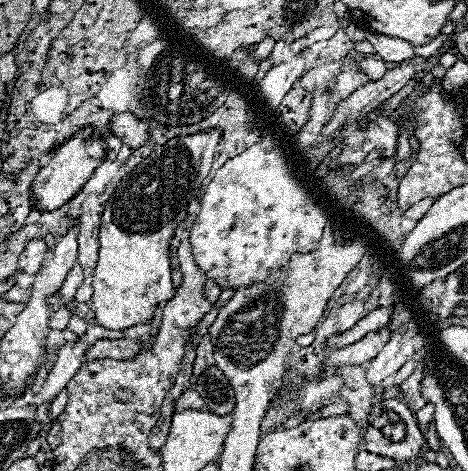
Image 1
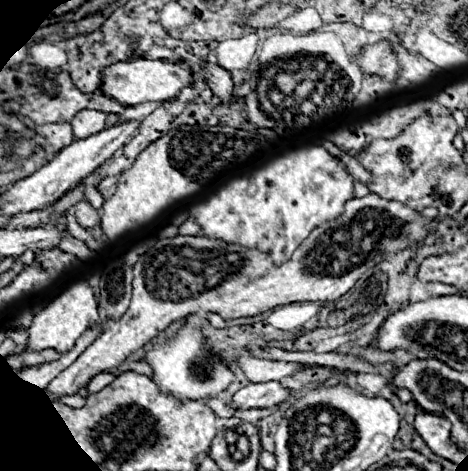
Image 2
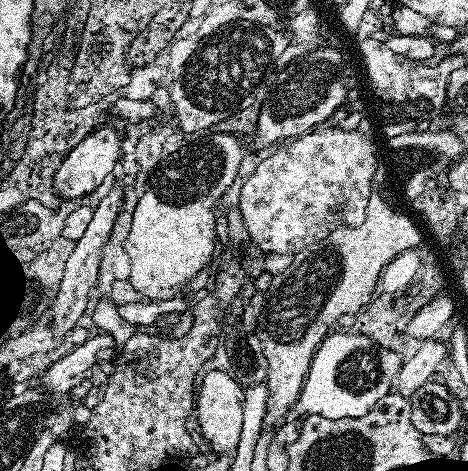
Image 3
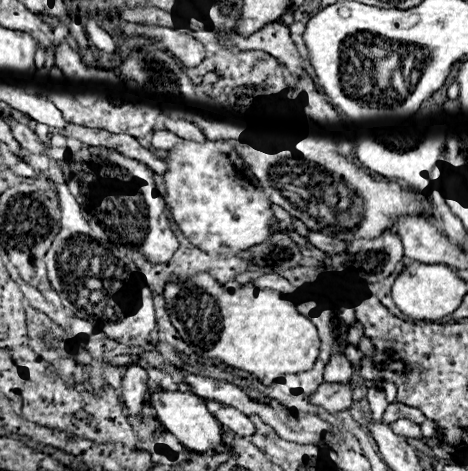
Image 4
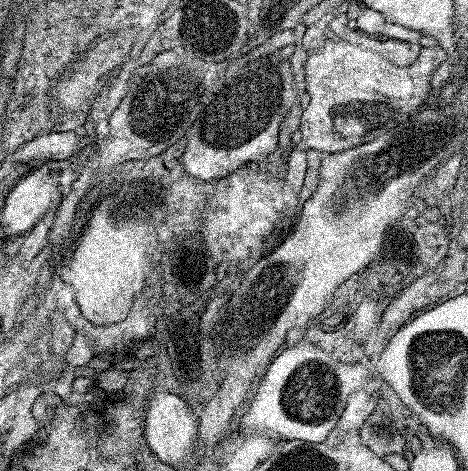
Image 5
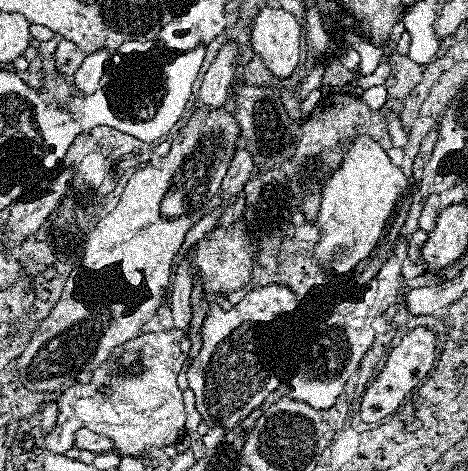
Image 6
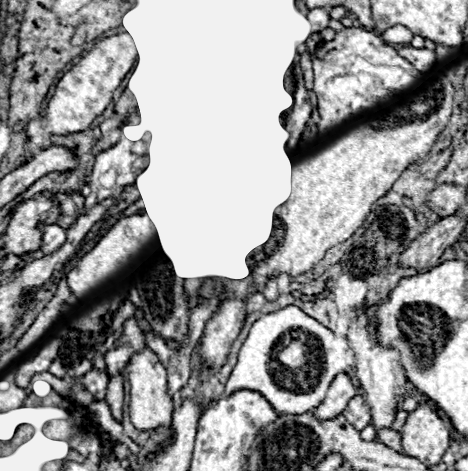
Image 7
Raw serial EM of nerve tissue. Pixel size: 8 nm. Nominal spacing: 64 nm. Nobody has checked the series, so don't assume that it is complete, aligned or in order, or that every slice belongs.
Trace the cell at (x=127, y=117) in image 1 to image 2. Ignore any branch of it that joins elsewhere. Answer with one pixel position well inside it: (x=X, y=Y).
(x=218, y=80)

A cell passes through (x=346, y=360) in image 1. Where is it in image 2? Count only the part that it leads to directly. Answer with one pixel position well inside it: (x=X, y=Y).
(x=259, y=372)

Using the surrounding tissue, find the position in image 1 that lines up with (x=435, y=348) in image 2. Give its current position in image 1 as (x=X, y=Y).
(x=457, y=252)

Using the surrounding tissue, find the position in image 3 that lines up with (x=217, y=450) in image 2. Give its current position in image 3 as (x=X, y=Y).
(x=419, y=425)

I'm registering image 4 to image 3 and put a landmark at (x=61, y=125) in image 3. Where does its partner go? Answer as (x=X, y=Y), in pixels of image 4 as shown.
(x=144, y=443)

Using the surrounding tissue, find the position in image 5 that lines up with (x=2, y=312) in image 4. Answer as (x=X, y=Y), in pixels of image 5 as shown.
(x=128, y=7)

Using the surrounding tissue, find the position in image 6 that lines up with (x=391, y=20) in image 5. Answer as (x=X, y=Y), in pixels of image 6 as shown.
(x=106, y=470)

